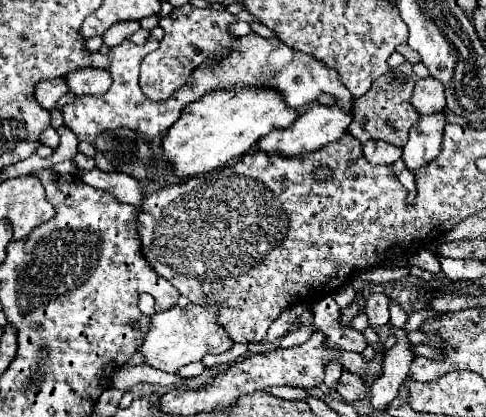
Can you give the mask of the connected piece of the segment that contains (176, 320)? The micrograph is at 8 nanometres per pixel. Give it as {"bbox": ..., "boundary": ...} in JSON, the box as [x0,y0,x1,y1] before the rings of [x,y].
{"bbox":[138,293,235,372],"boundary":[[[143,293],[138,300],[138,307],[146,316],[151,316],[151,330],[147,332],[147,338],[143,340],[143,346],[139,348],[139,352],[145,356],[145,362],[163,370],[163,372],[175,372],[177,368],[201,360],[205,352],[213,352],[213,354],[221,354],[225,350],[229,350],[235,342],[229,338],[229,334],[225,332],[225,328],[217,322],[219,310],[223,306],[219,306],[219,302],[207,302],[207,304],[189,304],[187,308],[179,310],[179,306],[173,306],[165,312],[156,314],[155,300],[148,294]]]}

